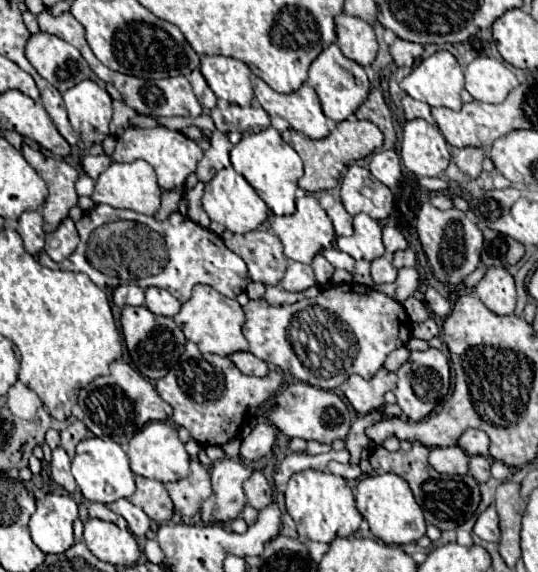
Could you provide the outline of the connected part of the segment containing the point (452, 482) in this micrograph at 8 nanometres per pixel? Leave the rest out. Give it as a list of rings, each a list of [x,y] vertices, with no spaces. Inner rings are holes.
[[[413,442],[413,448],[409,452],[405,450],[397,450],[397,452],[389,452],[385,448],[377,448],[371,454],[371,466],[377,474],[385,474],[385,472],[393,472],[401,478],[405,478],[409,482],[409,488],[415,494],[417,504],[421,506],[425,520],[429,524],[435,524],[439,530],[453,530],[457,526],[461,526],[479,506],[481,494],[479,494],[479,484],[475,482],[475,478],[471,474],[465,476],[449,476],[449,474],[441,474],[437,470],[433,470],[427,462],[429,456],[429,448]]]

